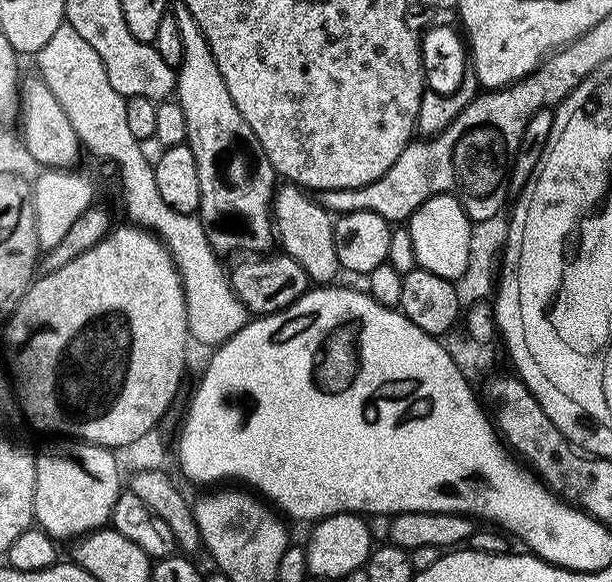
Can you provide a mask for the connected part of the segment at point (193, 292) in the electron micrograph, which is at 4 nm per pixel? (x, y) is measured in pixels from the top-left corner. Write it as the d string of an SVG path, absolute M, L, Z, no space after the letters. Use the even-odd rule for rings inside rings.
M65 24L34 55L34 62L40 65L39 77L44 79L50 92L54 92L58 104L62 104L70 124L74 124L81 147L87 153L89 150L97 154L97 159L113 161L116 165L118 181L124 189L124 206L132 217L129 219L151 230L172 255L184 285L189 335L207 348L218 347L230 340L230 336L237 334L250 321L250 311L232 291L225 267L220 267L221 255L213 250L203 222L199 217L174 212L174 208L162 200L156 187L153 159L144 155L145 147L132 135L130 123L126 121L128 99L114 92L98 52L94 52L72 26Z

